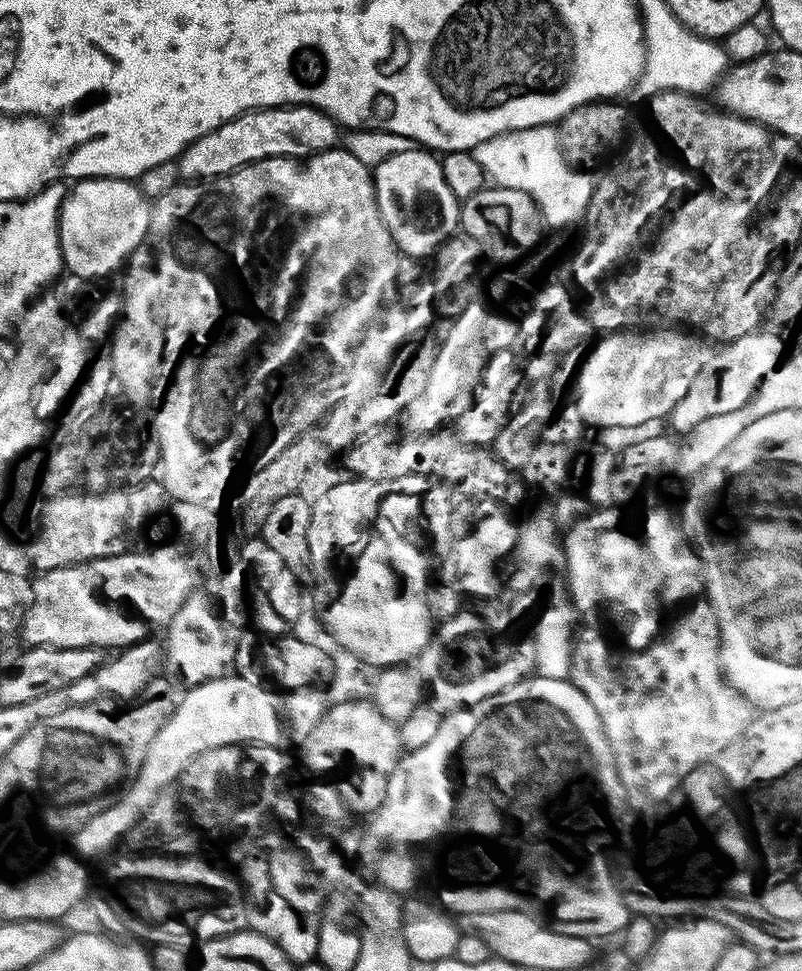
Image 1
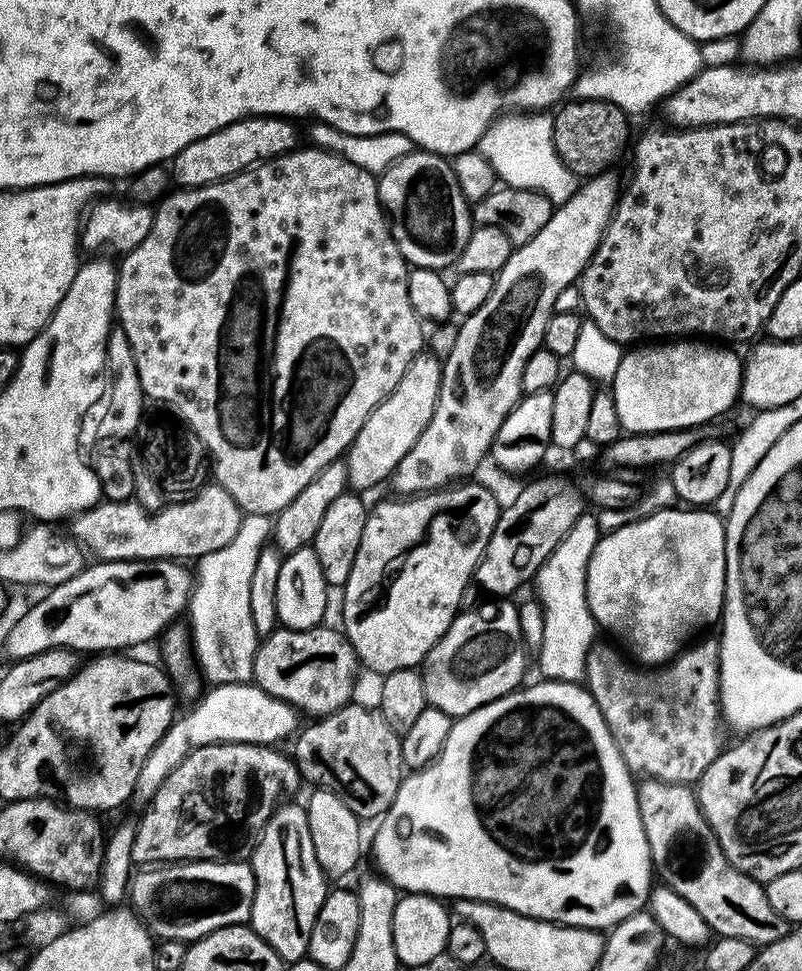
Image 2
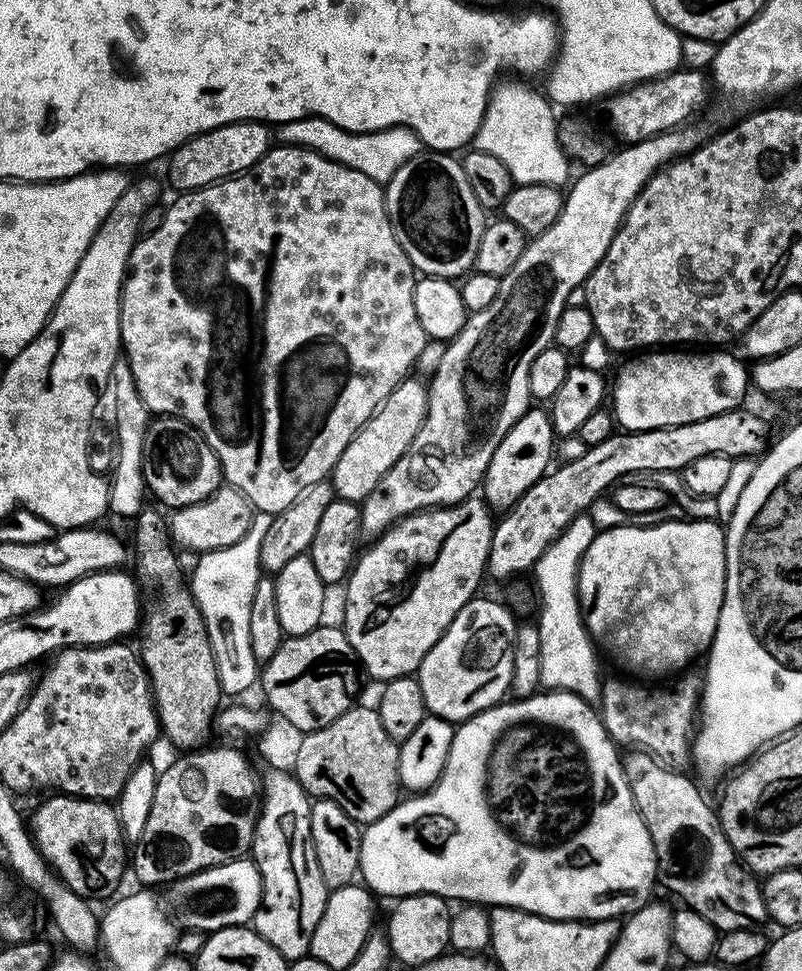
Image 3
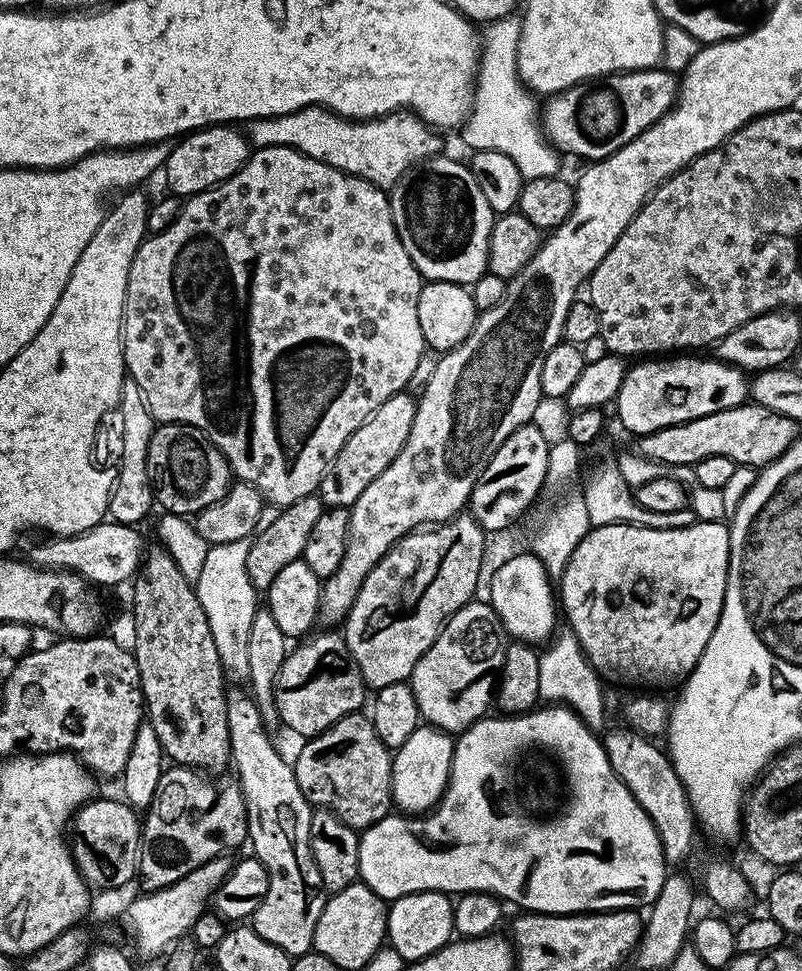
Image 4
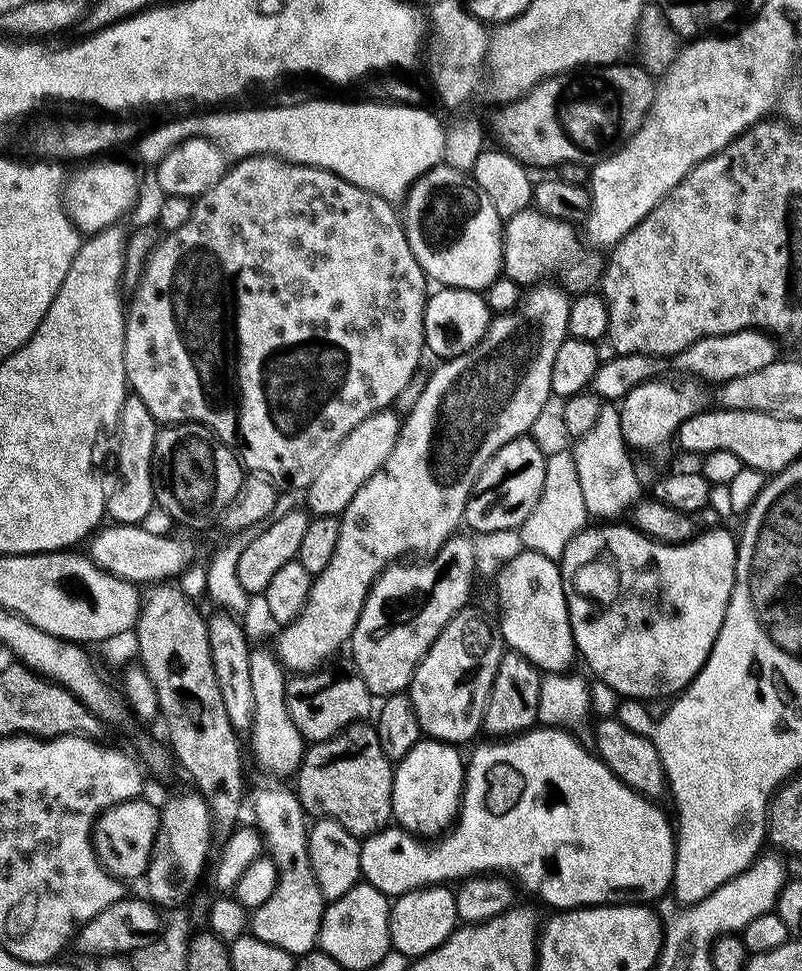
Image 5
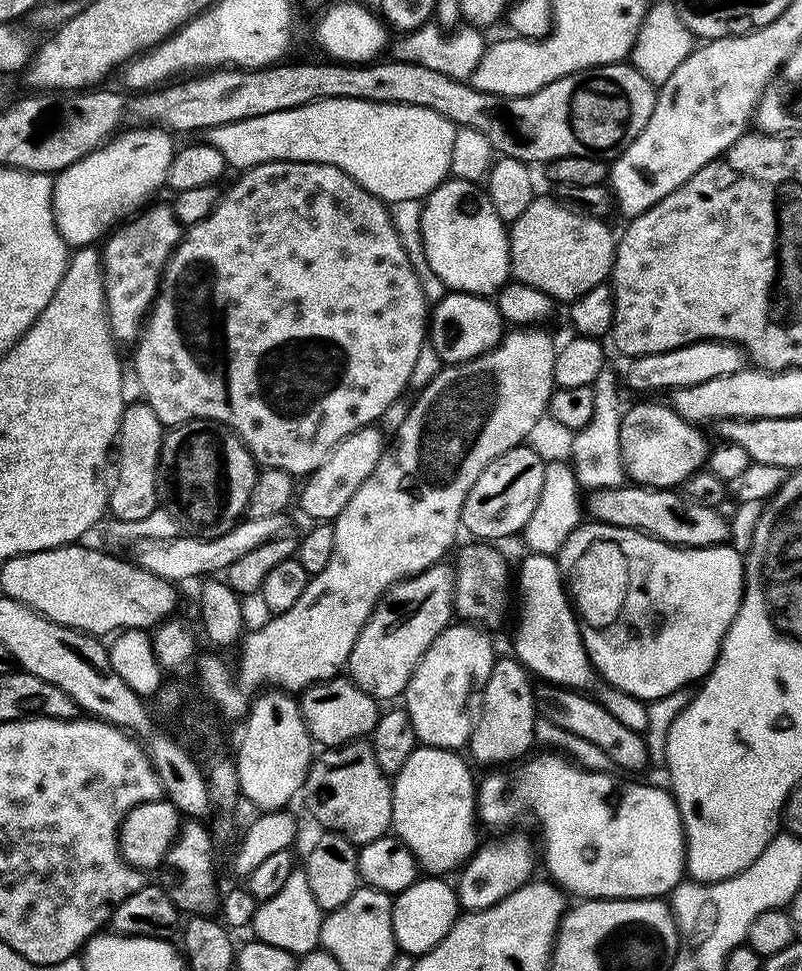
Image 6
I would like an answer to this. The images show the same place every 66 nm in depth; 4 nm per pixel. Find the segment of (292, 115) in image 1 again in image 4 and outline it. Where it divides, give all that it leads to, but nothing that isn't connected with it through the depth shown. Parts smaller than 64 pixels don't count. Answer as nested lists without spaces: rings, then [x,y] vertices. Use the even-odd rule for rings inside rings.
[[[232,126],[201,128],[177,139],[162,169],[162,177],[168,183],[167,191],[177,198],[187,198],[229,180],[248,161],[250,155],[247,135],[234,129]]]

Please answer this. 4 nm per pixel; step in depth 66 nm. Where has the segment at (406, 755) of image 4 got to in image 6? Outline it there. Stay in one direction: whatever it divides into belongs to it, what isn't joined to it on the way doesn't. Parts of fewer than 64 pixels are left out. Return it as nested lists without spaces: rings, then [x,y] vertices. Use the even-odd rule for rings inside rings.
[[[417,746],[402,770],[391,781],[393,818],[391,831],[412,852],[417,865],[428,874],[455,873],[467,864],[477,847],[477,781],[472,781],[469,761],[450,748]]]

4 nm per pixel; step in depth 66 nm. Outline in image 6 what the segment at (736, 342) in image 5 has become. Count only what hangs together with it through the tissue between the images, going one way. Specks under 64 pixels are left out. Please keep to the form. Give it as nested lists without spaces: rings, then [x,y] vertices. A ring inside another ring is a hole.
[[[700,340],[698,343],[687,344],[684,347],[676,347],[672,351],[664,351],[654,355],[642,355],[642,356],[633,357],[627,364],[629,364],[628,380],[626,376],[627,387],[629,384],[630,387],[640,392],[646,392],[648,390],[660,390],[662,388],[665,388],[665,390],[671,390],[674,388],[685,388],[688,385],[698,385],[699,382],[706,382],[709,381],[710,378],[721,377],[723,374],[732,374],[732,373],[740,372],[741,369],[743,369],[746,366],[746,354],[741,346],[734,344],[732,341]]]

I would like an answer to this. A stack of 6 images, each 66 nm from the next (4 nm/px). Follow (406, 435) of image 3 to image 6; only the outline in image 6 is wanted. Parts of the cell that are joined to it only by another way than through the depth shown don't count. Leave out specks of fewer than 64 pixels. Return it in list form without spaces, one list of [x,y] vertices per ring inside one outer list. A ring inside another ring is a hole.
[[[376,426],[360,428],[347,436],[324,460],[322,466],[305,479],[305,486],[301,494],[300,491],[298,494],[299,511],[314,522],[333,521],[346,508],[346,503],[350,502],[362,482],[373,472],[385,447],[385,437]]]

